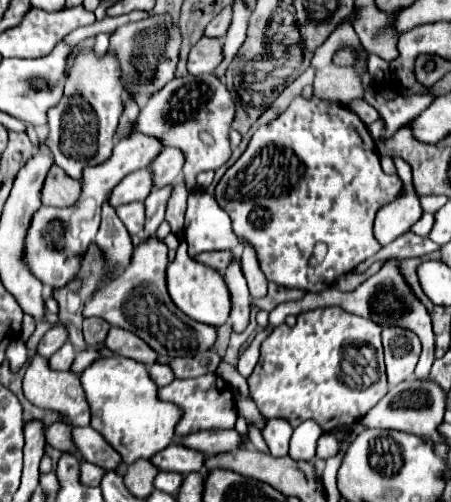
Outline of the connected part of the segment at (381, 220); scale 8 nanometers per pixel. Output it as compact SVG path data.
M391 156L393 162L395 162L395 168L397 168L397 176L403 180L405 184L405 196L383 206L379 212L377 212L377 218L375 218L375 238L381 246L393 242L397 236L401 236L403 232L407 232L411 228L411 224L415 220L419 220L419 216L423 214L421 206L419 206L419 196L415 194L413 190L413 184L411 184L411 168L405 160L397 158L397 156Z

